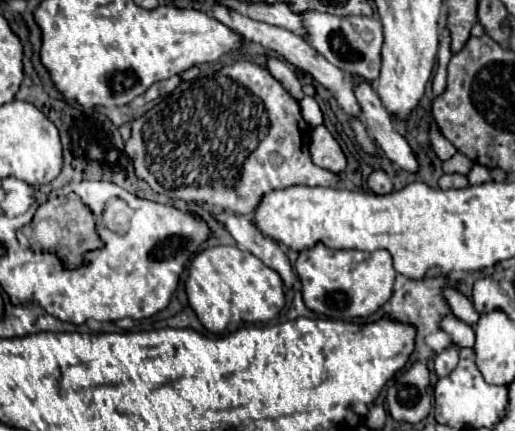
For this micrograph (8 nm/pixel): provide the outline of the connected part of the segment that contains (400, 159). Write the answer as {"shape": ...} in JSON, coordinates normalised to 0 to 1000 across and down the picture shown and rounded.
{"shape":[[[697,190],[685,200],[685,213],[689,213],[689,227],[701,246],[705,283],[713,292],[717,311],[724,316],[724,325],[732,329],[732,339],[744,348],[744,357],[759,376],[767,376],[775,390],[783,390],[790,399],[806,399],[810,371],[798,353],[790,325],[767,306],[763,278],[759,278],[755,260],[748,255],[748,246],[740,241],[728,209],[720,204],[720,195]]]}

